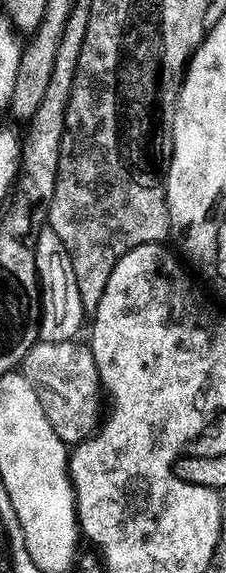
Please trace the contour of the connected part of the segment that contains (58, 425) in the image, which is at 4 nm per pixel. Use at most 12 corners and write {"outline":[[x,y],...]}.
{"outline":[[36,342],[26,386],[63,443],[98,432],[103,390],[88,344]]}

